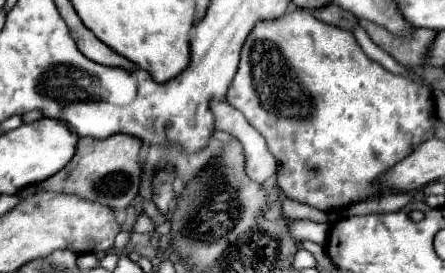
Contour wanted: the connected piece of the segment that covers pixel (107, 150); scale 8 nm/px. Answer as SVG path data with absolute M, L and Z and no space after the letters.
M123 134L109 136L105 140L81 138L77 144L75 158L55 176L47 178L41 184L41 188L77 194L87 200L97 200L109 208L115 208L115 212L125 210L133 202L141 186L141 164L139 164L141 146L143 140L137 140L135 136L123 136Z

